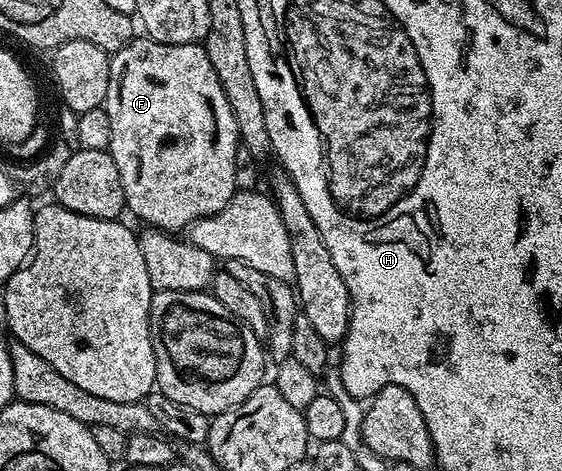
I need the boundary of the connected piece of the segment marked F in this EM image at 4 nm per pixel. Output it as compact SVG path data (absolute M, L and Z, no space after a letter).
M137 37L123 49L112 52L109 61L107 97L103 106L107 117L111 117L111 145L108 152L115 161L115 169L119 169L119 181L123 181L126 208L130 212L133 210L145 225L170 233L181 233L192 227L194 223L198 223L200 219L217 215L227 205L227 201L231 201L234 191L237 190L235 155L239 136L233 110L231 105L227 105L227 93L223 93L223 85L219 85L219 77L215 77L215 69L211 69L211 61L207 61L207 53L200 42L161 44L148 37Z

